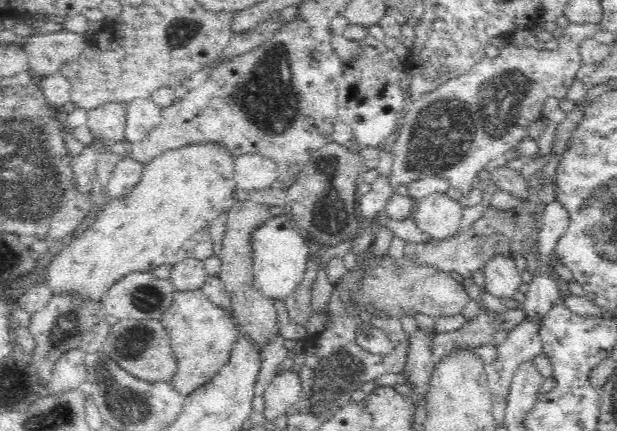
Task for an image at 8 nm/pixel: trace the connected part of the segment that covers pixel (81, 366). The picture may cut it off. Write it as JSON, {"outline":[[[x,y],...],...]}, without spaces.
{"outline":[[[79,348],[69,350],[58,358],[50,380],[50,388],[59,394],[86,386],[87,368],[84,359],[85,353]]]}

